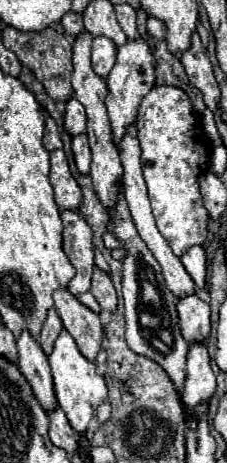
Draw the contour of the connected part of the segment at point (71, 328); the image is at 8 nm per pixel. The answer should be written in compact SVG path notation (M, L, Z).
M57 289L53 293L53 299L55 299L55 309L63 321L63 327L75 339L81 355L87 361L95 361L103 339L99 315L81 305L75 299L75 295L71 295L67 289Z

